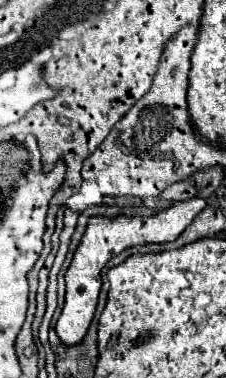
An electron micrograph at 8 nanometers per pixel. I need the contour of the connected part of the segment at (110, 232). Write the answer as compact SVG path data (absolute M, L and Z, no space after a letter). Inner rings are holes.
M191 198L185 202L175 202L169 210L163 210L155 216L149 218L105 218L105 216L95 216L89 220L89 226L85 230L85 236L73 256L73 262L69 270L65 272L65 282L67 282L67 294L65 294L65 306L63 312L55 324L55 332L59 340L67 346L81 344L85 338L89 324L95 316L95 306L97 298L101 292L101 270L103 266L117 254L121 254L127 248L133 246L145 246L145 244L165 244L177 240L177 236L193 222L193 218L207 206L203 198Z

